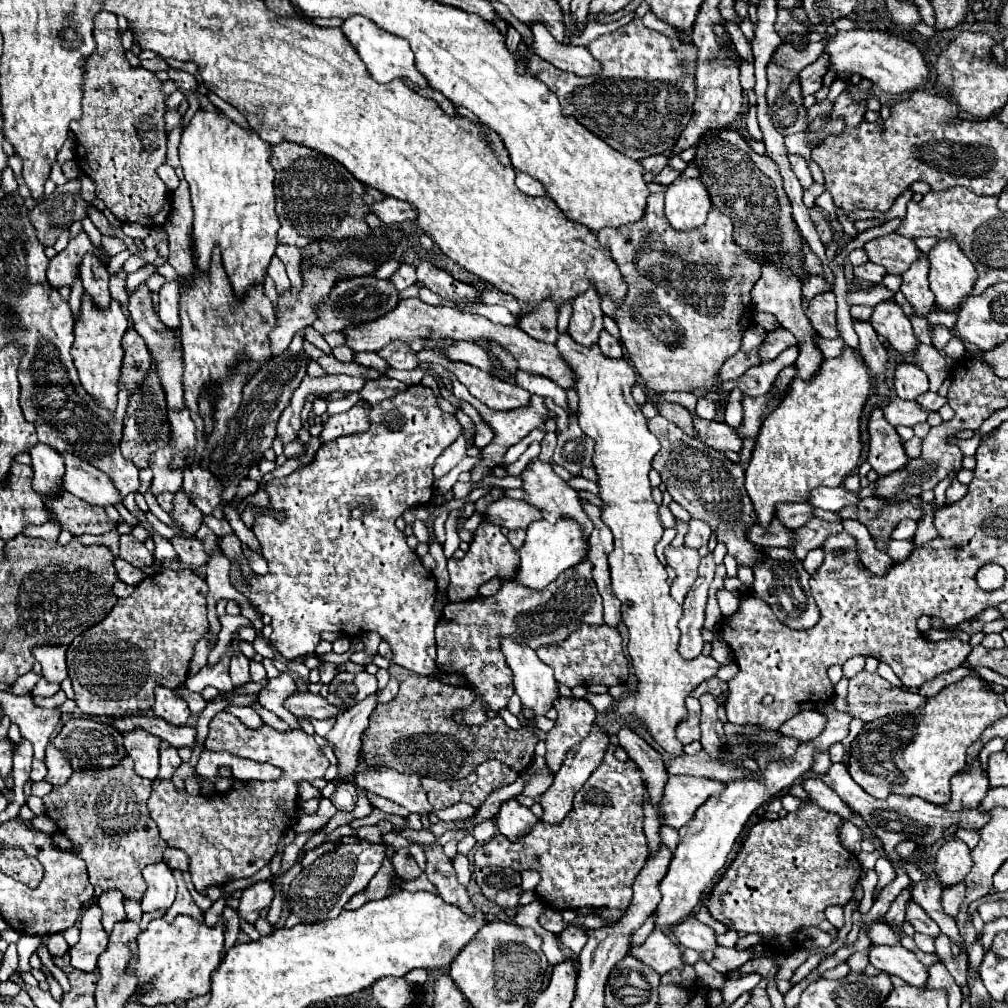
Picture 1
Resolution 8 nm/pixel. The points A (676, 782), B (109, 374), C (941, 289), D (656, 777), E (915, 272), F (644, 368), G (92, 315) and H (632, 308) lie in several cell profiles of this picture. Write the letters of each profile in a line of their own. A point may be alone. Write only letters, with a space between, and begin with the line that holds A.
A
B G
C
D
E
F H

